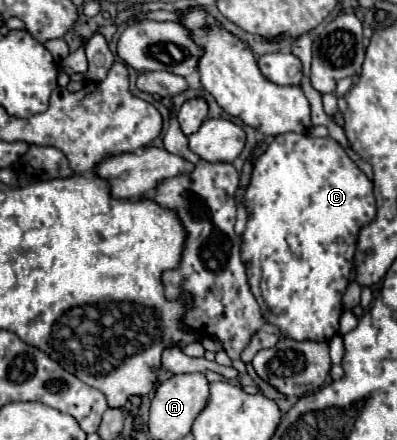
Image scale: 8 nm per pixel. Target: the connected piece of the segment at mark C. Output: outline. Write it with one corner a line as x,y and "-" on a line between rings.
288,132
276,136
272,144
268,144
266,152
254,162
252,180
244,198
250,218
242,234
242,262
262,266
260,290
266,304
274,312
270,322
276,324
288,338
328,342
338,334
342,294
352,272
358,230
376,216
372,182
362,170
358,170
334,138
314,138
310,134

